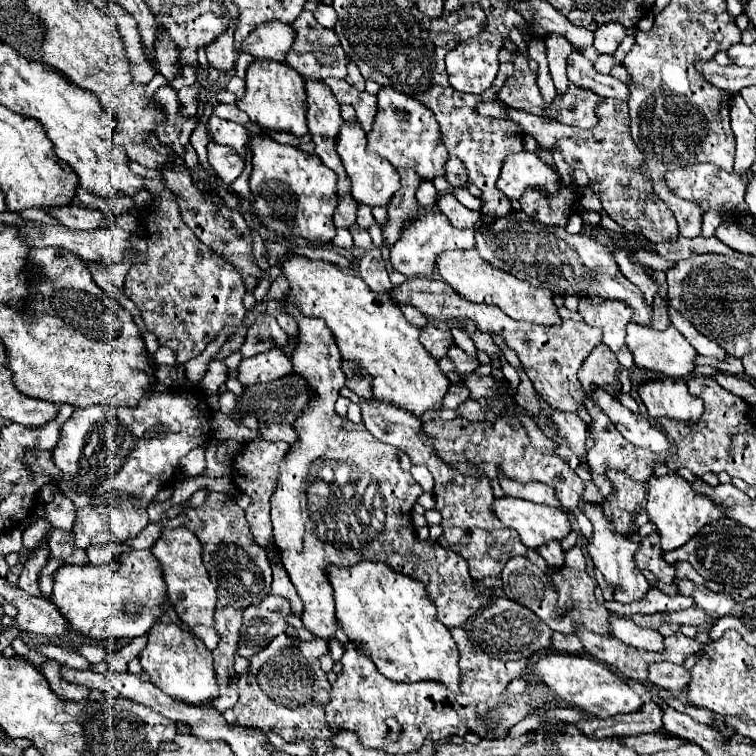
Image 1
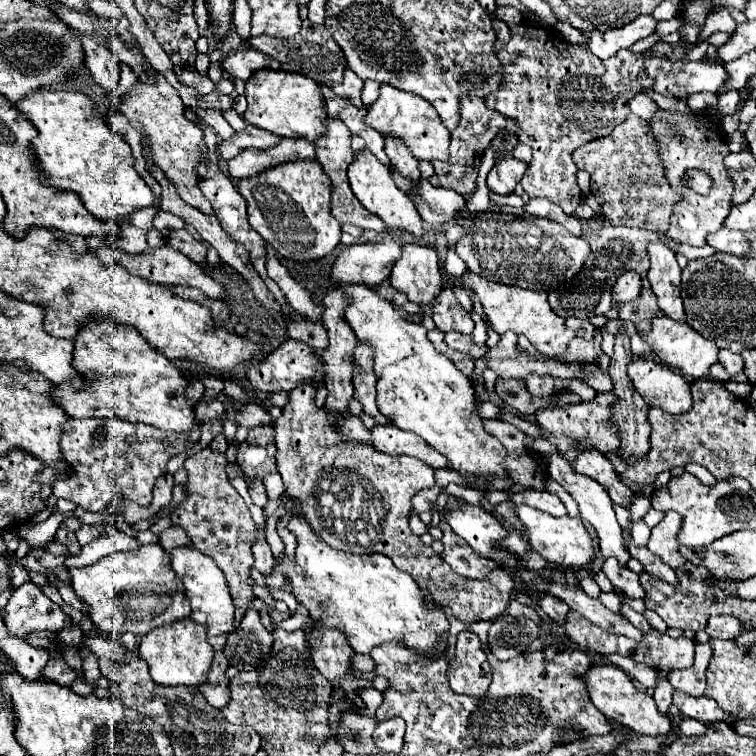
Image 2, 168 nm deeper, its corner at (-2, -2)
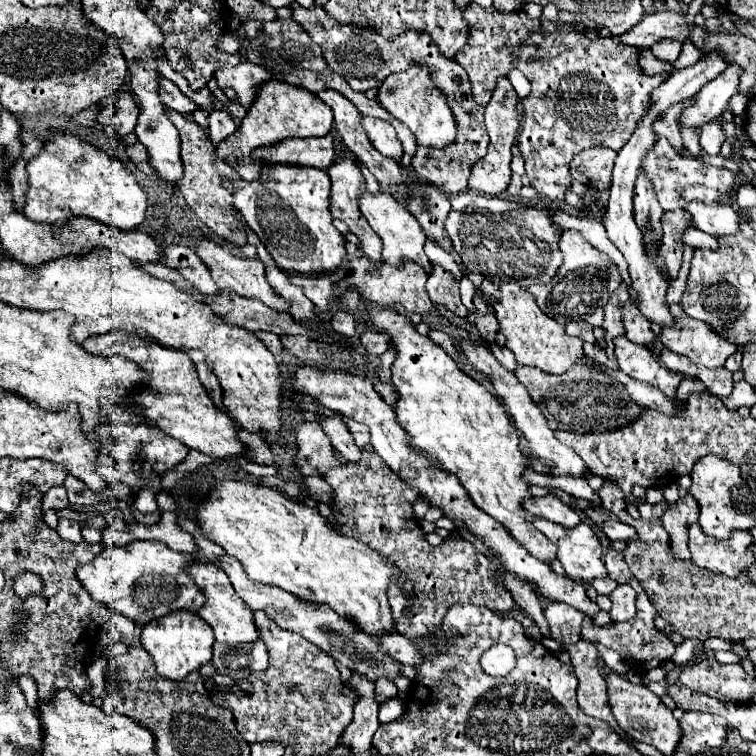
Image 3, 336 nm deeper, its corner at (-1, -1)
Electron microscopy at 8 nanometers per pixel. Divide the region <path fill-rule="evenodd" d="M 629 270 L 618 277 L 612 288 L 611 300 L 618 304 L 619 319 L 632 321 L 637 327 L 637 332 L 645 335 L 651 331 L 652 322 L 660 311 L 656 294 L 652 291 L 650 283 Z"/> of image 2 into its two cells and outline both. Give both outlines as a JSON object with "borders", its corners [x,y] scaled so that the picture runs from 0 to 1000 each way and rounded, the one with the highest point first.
{"borders":[[[[832,357],[827,360],[821,366],[817,366],[813,377],[810,381],[808,397],[811,402],[821,399],[840,399],[847,396],[849,380],[849,368]]],[[[852,369],[847,396],[840,399],[821,399],[817,402],[819,422],[836,425],[843,433],[843,439],[853,443],[861,438],[862,426],[873,411],[868,389],[862,385],[860,374]]]]}

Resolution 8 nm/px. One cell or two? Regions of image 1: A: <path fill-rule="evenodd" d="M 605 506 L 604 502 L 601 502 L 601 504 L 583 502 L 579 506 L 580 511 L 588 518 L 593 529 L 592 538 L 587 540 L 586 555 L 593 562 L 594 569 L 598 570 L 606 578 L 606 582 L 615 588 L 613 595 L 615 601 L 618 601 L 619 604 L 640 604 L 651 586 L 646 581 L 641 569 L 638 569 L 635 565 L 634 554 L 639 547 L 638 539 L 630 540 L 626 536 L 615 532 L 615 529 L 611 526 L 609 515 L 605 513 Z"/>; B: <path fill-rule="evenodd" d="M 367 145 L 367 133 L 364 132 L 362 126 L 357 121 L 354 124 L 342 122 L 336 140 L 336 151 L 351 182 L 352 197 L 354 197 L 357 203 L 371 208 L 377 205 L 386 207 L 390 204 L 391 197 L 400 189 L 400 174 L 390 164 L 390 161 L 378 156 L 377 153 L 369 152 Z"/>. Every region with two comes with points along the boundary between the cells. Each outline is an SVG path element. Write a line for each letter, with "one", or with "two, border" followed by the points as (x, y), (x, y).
A: one
B: one

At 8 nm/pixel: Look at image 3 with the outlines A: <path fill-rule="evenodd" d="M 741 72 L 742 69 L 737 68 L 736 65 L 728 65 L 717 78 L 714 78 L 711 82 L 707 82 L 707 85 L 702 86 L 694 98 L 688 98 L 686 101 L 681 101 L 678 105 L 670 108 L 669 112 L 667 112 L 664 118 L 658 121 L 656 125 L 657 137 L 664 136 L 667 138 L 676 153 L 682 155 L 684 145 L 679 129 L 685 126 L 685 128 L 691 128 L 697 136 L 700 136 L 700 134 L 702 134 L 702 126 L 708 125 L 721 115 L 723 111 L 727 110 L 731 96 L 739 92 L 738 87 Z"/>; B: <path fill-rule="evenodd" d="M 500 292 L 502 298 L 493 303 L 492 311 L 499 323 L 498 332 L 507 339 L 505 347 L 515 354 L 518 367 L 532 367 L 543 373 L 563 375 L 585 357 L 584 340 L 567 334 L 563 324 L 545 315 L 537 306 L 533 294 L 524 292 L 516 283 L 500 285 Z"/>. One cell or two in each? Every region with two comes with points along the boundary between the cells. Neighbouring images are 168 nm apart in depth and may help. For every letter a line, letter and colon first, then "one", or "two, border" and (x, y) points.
A: two, border (693, 98), (679, 113), (675, 121), (678, 129)
B: one

